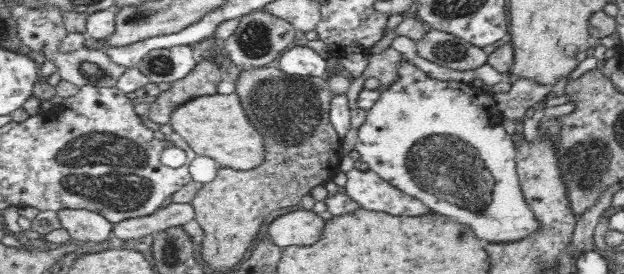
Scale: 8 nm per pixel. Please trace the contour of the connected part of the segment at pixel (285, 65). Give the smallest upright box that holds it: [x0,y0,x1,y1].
[278,46,326,76]

